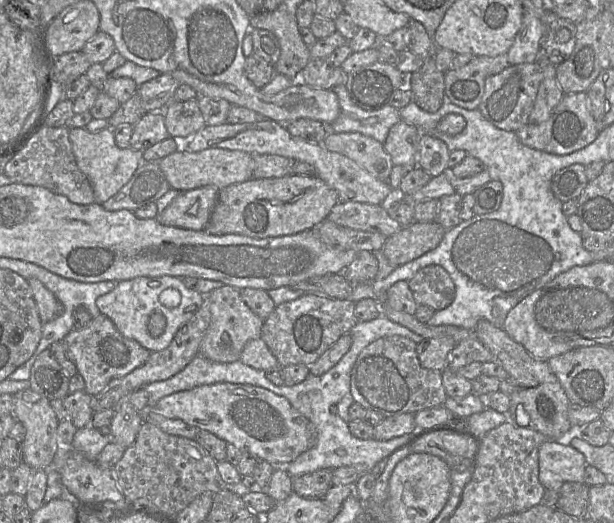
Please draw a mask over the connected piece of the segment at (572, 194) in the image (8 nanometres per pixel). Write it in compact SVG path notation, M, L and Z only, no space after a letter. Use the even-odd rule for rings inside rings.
M573 164L559 170L551 179L551 189L555 197L565 202L578 199L588 184L583 164Z

